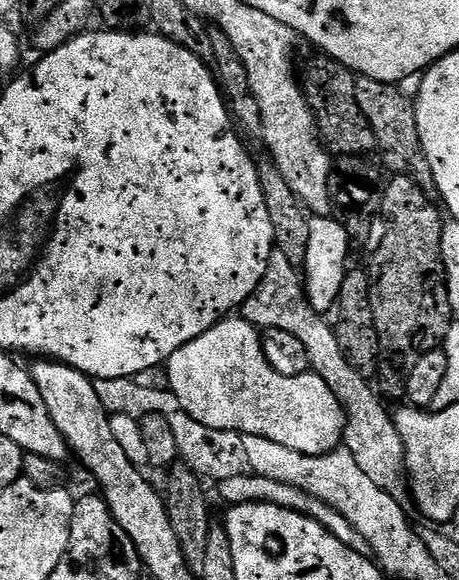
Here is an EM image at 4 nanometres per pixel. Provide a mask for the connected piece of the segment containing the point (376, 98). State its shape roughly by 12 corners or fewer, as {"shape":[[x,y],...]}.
{"shape":[[358,78],[358,103],[391,175],[427,192],[432,168],[401,85]]}

